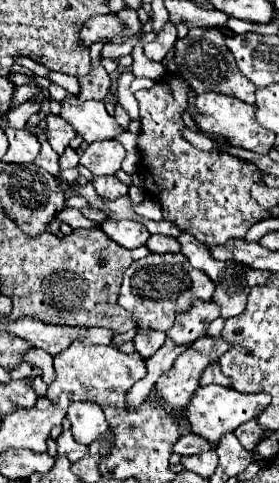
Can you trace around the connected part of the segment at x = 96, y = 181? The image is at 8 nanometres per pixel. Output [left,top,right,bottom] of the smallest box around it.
[90,175,128,201]

